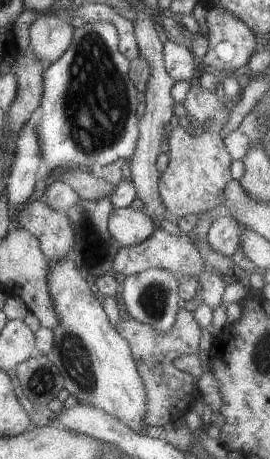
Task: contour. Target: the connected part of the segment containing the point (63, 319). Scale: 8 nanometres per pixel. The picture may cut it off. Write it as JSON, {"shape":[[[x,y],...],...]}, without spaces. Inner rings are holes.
{"shape":[[[66,255],[50,263],[47,285],[52,297],[58,324],[53,328],[54,344],[47,354],[59,368],[65,389],[78,398],[101,408],[140,433],[147,409],[147,392],[130,343],[110,323],[104,305],[94,295],[76,263]]]}

